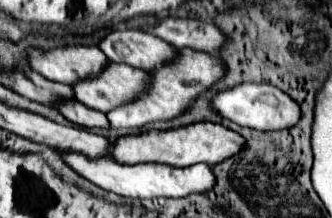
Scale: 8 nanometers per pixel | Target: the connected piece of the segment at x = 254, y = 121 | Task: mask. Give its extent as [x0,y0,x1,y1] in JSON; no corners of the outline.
[213,84,301,132]

